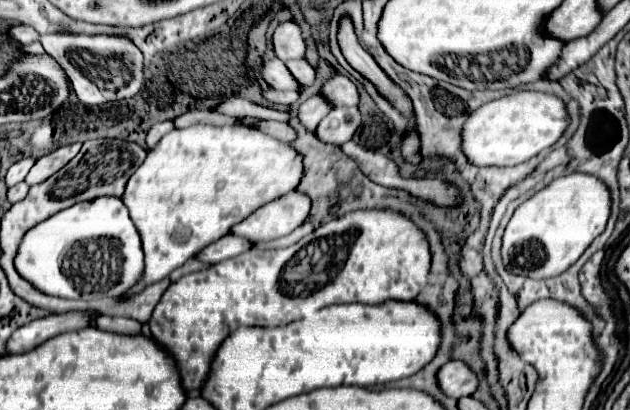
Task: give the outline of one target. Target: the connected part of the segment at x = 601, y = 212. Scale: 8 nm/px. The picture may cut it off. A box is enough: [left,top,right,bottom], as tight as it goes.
[501,173,609,279]

